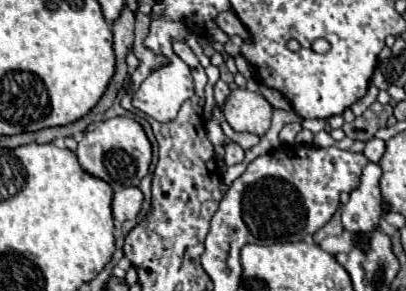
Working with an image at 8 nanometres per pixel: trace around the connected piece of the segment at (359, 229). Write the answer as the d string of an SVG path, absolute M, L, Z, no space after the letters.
M368 163L362 171L360 187L350 193L350 201L342 205L342 225L352 237L360 237L372 233L378 227L382 213L382 195L380 195L380 179L382 171L378 163Z

